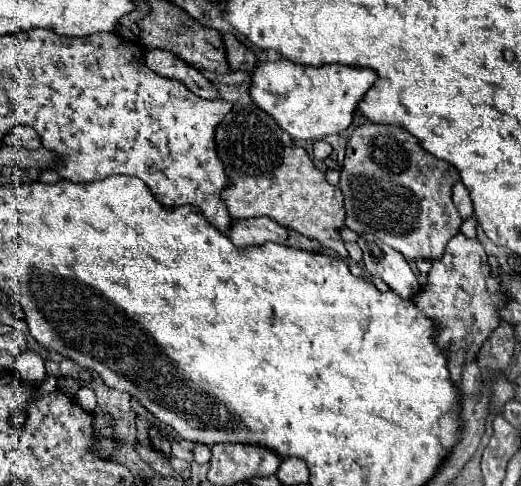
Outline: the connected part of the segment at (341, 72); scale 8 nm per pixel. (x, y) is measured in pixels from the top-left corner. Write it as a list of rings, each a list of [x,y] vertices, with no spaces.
[[[285,58],[275,62],[261,62],[249,84],[249,96],[255,106],[259,106],[263,112],[267,112],[275,122],[293,138],[293,140],[319,140],[327,138],[329,134],[341,134],[353,120],[353,112],[357,102],[363,98],[363,94],[373,86],[375,72],[369,68],[351,68],[343,64],[325,64],[325,66],[301,66],[295,62],[289,62]]]

